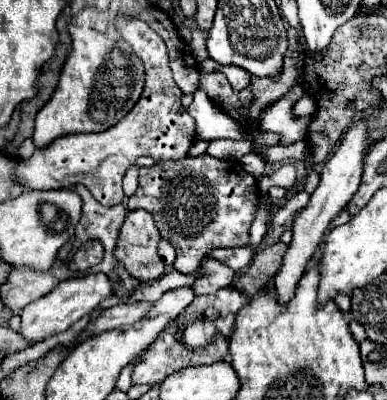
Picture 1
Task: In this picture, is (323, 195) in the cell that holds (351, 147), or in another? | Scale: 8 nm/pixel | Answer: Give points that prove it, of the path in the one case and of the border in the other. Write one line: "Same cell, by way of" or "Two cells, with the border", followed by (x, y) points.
Same cell, by way of (337, 172)

